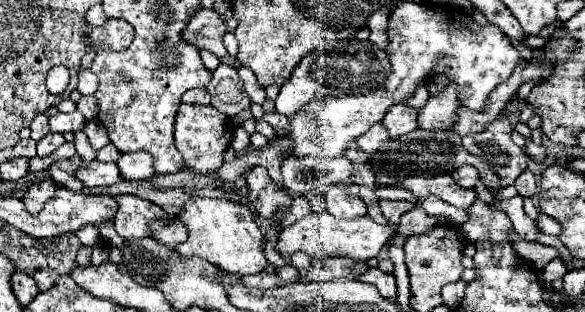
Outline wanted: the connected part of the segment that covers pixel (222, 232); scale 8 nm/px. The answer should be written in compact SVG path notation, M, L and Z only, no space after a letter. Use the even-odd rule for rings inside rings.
M193 198L187 200L183 210L177 214L185 224L189 236L183 244L177 244L175 250L181 256L199 256L219 266L225 272L233 274L259 274L265 270L267 258L263 254L263 234L253 220L253 212L247 204L219 198Z

